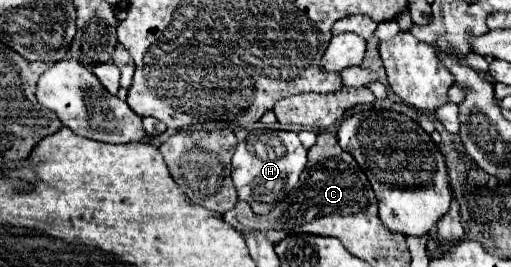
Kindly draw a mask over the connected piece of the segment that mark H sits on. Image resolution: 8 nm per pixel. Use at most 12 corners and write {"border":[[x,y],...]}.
{"border":[[256,128],[238,142],[238,198],[266,214],[298,184],[296,132]]}

